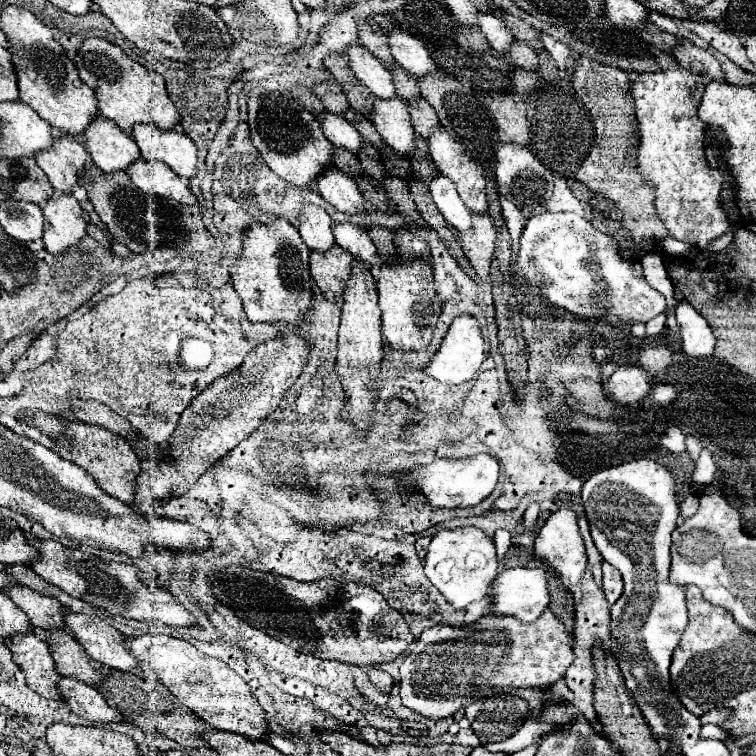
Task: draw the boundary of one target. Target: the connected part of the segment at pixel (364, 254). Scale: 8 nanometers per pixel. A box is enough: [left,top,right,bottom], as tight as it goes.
[332,222,380,270]

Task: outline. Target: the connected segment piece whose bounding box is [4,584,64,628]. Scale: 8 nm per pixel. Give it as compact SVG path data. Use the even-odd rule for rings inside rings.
M12 586L4 592L38 628L64 628L64 616L60 616L62 604L54 596L44 596L28 586Z

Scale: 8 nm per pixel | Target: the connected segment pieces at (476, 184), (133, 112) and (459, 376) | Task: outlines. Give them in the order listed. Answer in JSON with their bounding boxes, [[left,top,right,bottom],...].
[[426,128,488,212],[74,38,180,134],[422,314,484,384]]

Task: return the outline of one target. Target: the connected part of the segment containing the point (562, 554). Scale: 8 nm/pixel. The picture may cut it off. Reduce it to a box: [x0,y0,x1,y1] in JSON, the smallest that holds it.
[534,510,586,586]

